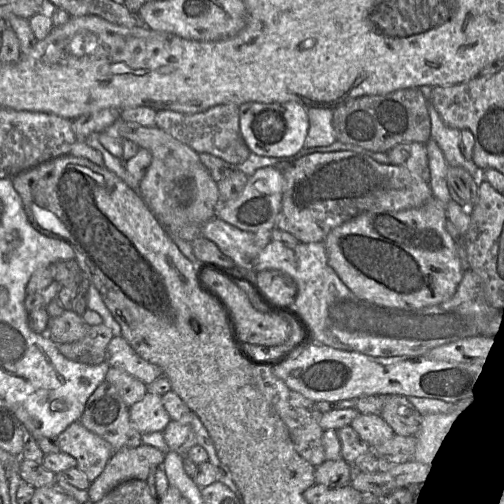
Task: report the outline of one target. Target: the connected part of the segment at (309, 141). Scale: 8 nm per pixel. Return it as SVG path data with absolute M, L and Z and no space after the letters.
M307 108L309 129L305 139L304 148L329 146L337 138L333 128L334 111L331 108Z

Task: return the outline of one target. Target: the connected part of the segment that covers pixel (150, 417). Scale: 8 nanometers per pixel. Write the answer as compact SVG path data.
M147 392L142 400L129 408L130 420L141 433L162 432L171 421L163 407L162 396Z

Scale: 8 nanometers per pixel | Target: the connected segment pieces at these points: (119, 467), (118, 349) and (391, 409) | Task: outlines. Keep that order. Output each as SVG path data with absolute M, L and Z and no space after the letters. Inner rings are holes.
M144 444L115 451L102 473L90 484L90 501L100 501L124 481L146 480L150 471L163 463L165 455L159 449Z
M121 336L113 337L107 347L107 360L111 367L121 369L146 386L163 376L157 365L142 359Z
M401 395L388 398L380 415L399 436L416 436L423 421L419 410L407 397Z

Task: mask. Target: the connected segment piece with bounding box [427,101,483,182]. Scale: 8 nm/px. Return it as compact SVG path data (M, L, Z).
M429 101L427 106L431 120L431 139L442 150L448 167L463 167L472 174L477 182L482 182L481 167L474 165L473 161L467 161L461 151L461 130L447 126Z

